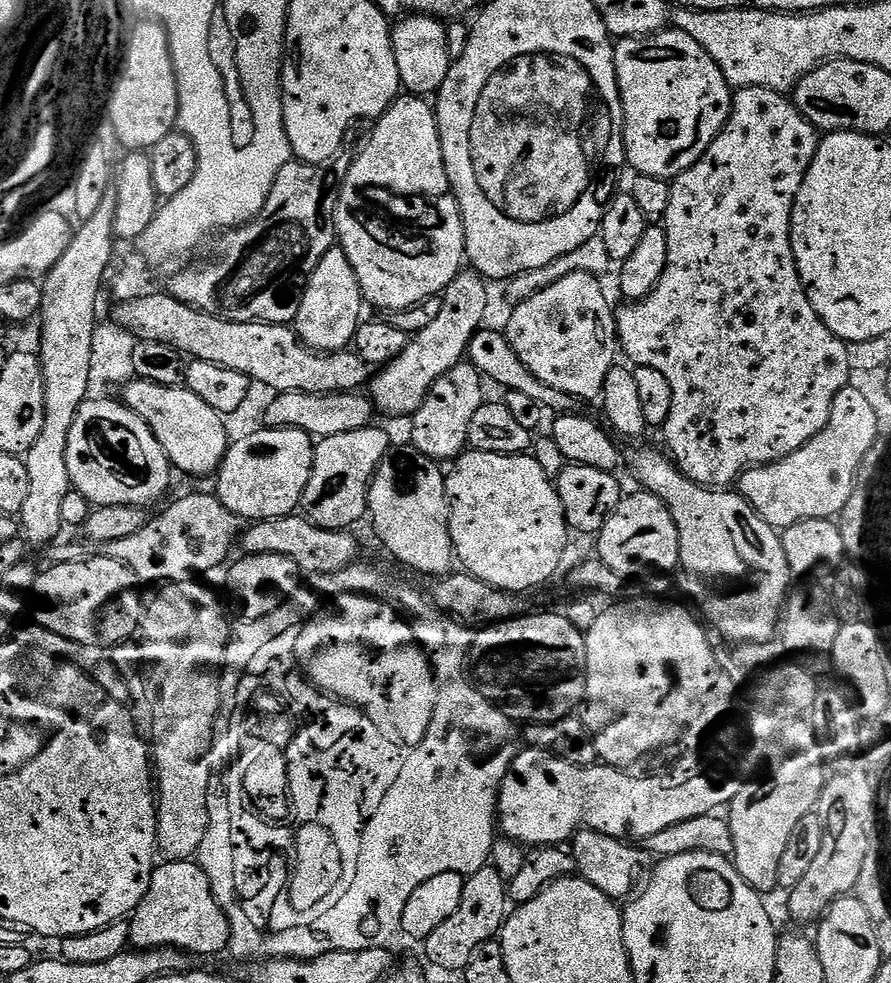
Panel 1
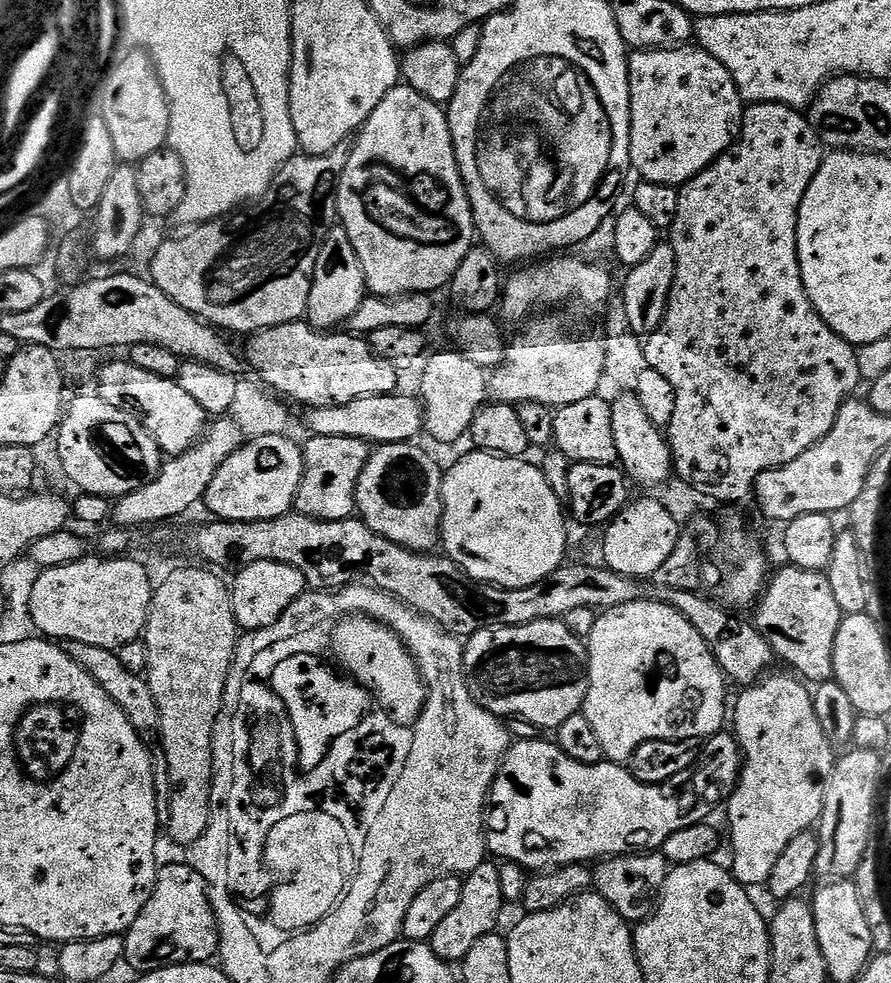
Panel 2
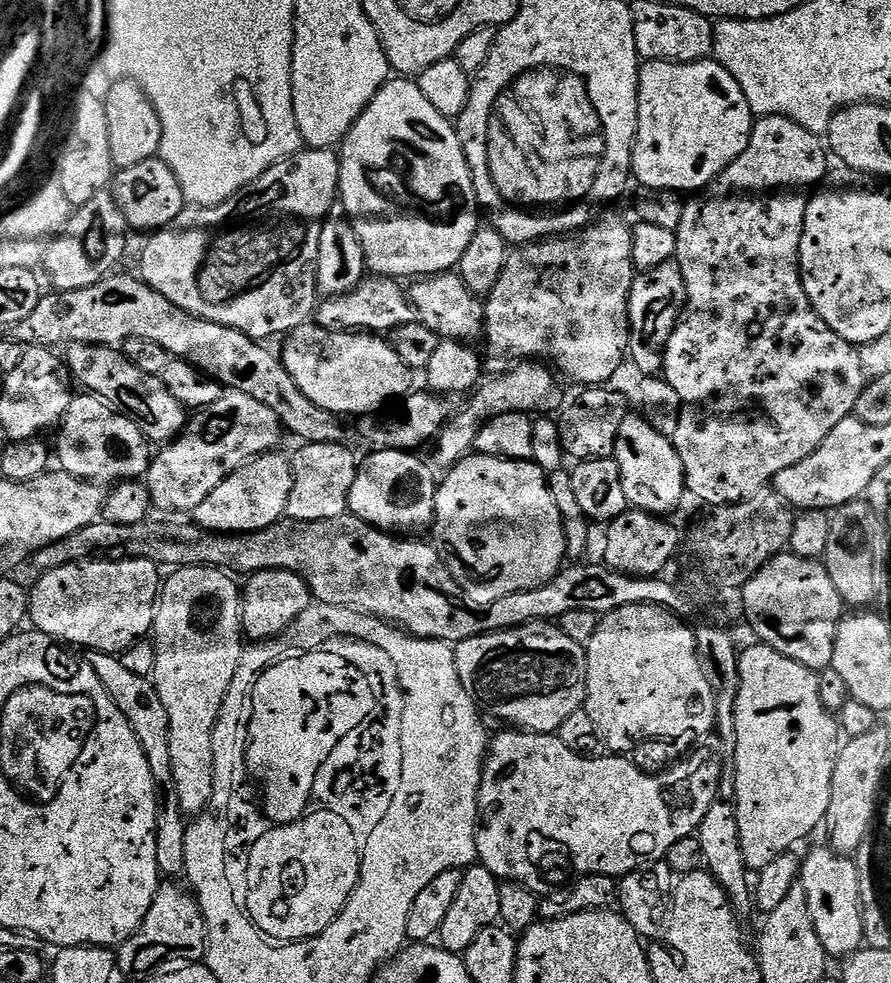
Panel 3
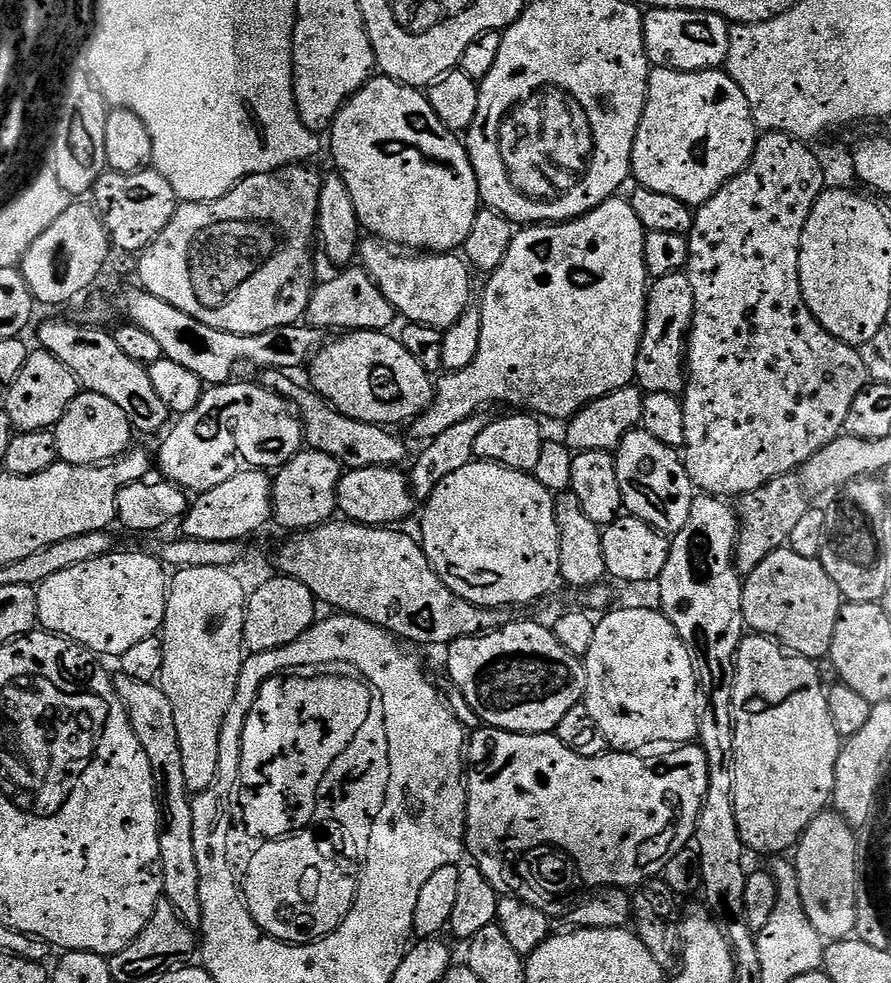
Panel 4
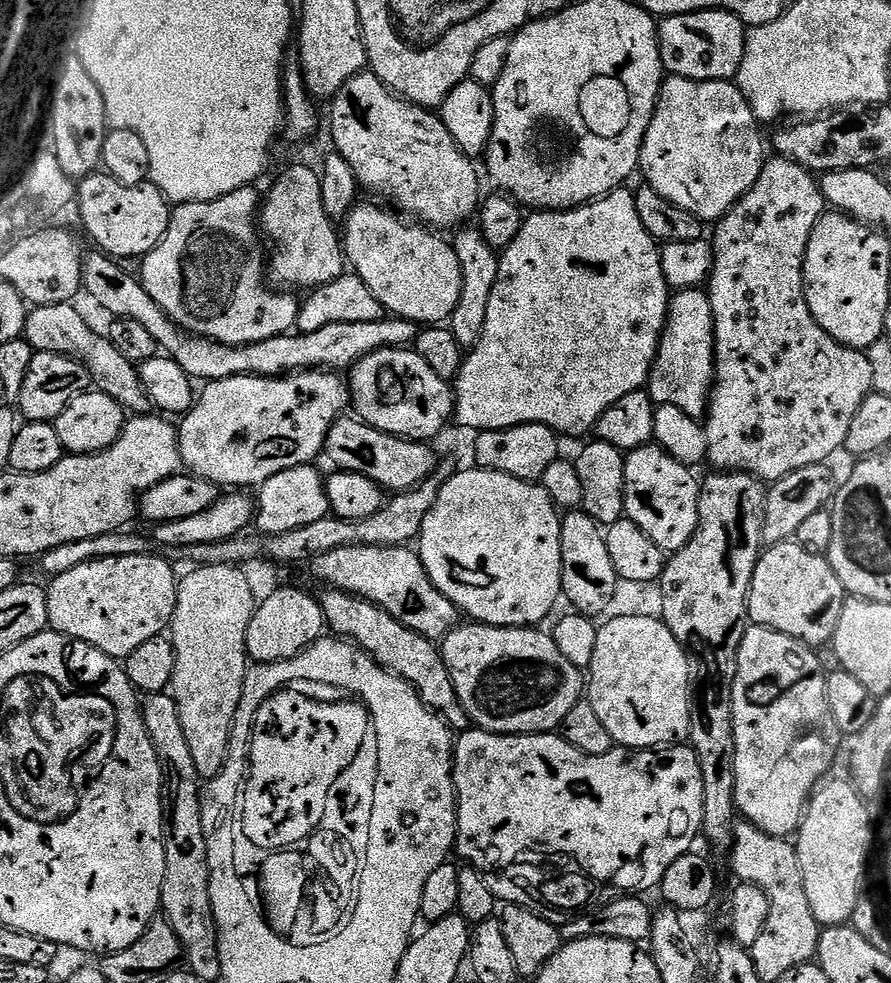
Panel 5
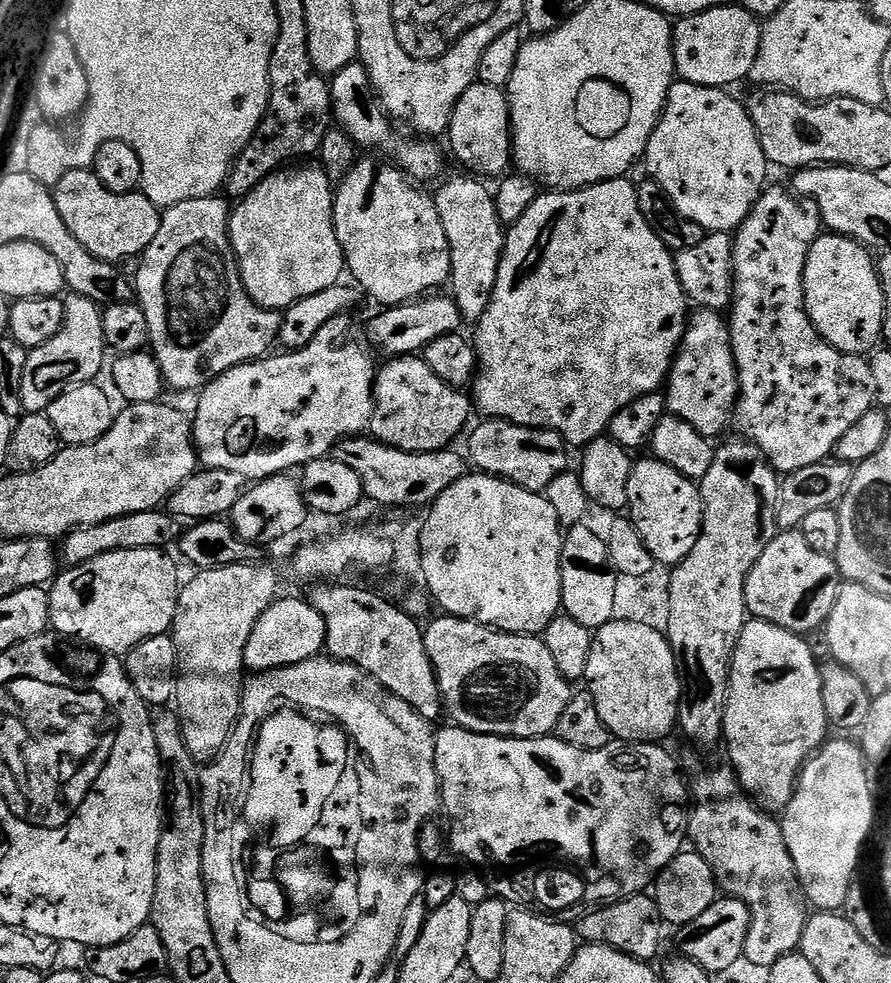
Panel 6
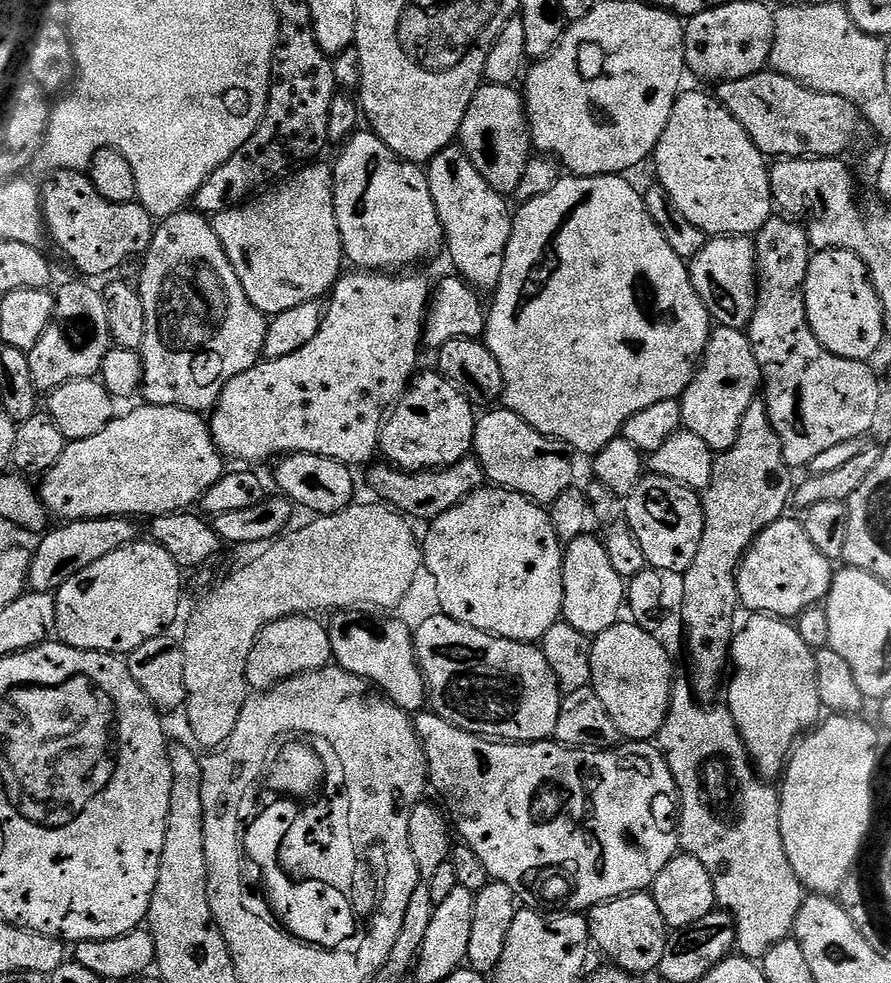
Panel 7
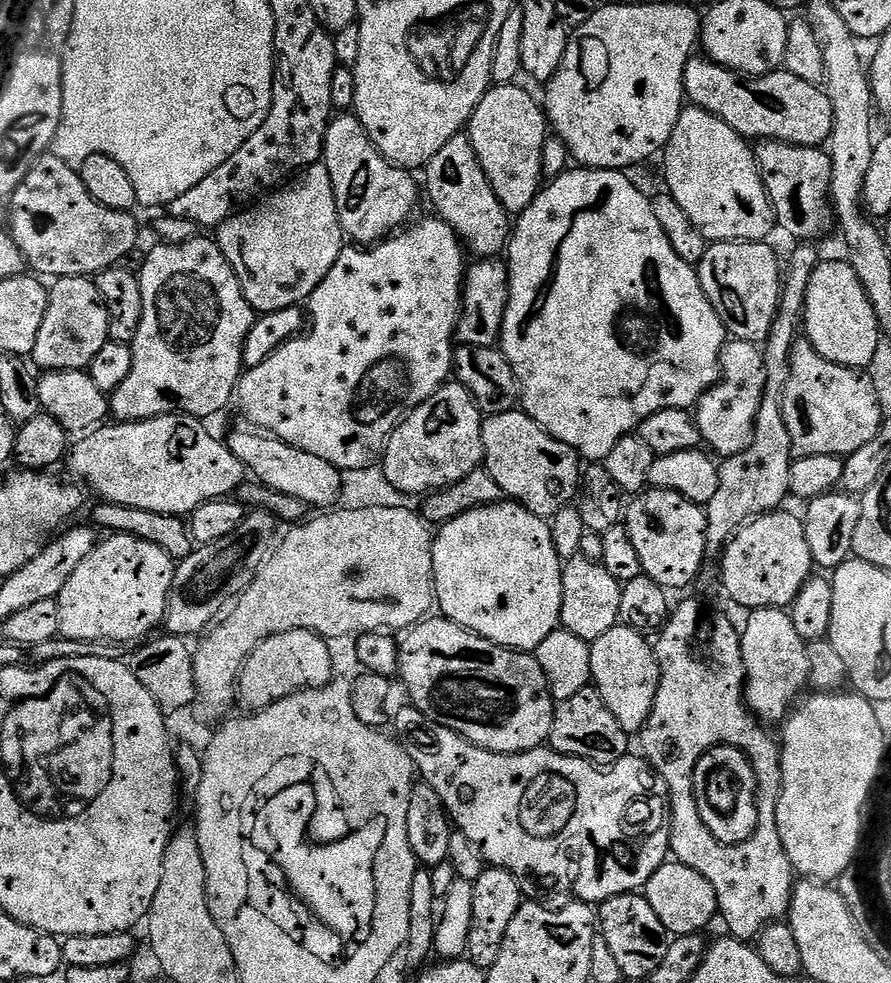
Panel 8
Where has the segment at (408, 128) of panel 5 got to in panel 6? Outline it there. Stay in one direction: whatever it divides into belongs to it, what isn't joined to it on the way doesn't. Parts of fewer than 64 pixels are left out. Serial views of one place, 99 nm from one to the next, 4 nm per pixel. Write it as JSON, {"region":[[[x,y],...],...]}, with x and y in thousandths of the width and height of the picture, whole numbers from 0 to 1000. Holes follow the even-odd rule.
{"region":[[[401,63],[379,71],[377,76],[371,78],[370,89],[373,92],[373,117],[376,125],[386,130],[388,136],[393,136],[395,143],[405,152],[413,151],[409,153],[421,153],[426,157],[435,157],[431,155],[435,155],[440,151],[441,160],[439,159],[439,162],[457,175],[459,180],[466,181],[468,184],[485,183],[497,173],[498,159],[485,148],[488,145],[476,140],[444,142],[444,134],[440,131],[441,123],[431,113],[430,106],[422,101],[418,93],[415,75],[409,70],[407,65]]]}

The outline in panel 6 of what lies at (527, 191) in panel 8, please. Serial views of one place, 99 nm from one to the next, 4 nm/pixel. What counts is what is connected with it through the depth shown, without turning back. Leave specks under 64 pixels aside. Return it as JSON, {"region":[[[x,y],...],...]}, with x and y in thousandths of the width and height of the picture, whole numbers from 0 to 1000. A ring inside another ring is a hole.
{"region":[[[538,83],[530,85],[527,92],[523,92],[523,96],[519,96],[510,108],[510,116],[501,135],[502,142],[508,157],[525,170],[522,172],[526,176],[539,181],[565,180],[576,166],[575,125],[569,93]]]}

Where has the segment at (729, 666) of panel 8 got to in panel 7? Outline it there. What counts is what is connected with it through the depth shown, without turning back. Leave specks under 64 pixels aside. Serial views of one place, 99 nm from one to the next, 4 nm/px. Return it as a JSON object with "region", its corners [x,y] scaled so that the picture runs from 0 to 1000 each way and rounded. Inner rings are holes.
{"region":[[[760,691],[754,698],[754,713],[750,719],[747,734],[743,734],[738,760],[747,771],[752,779],[752,787],[756,787],[759,802],[763,805],[762,866],[783,873],[783,877],[792,881],[792,889],[797,889],[797,897],[801,897],[805,921],[811,927],[820,928],[822,933],[826,935],[825,967],[840,977],[853,979],[862,967],[873,962],[873,958],[883,956],[890,951],[896,926],[900,926],[902,921],[905,904],[899,899],[896,889],[891,889],[891,881],[887,881],[887,873],[882,873],[882,861],[878,857],[875,808],[872,799],[859,793],[845,779],[835,752],[828,747],[828,739],[817,719],[799,719],[804,718],[788,718],[771,691]],[[805,771],[816,777],[817,784],[820,786],[820,797],[824,799],[826,835],[823,838],[807,834],[799,827],[800,819],[792,813],[788,782],[795,774]]]}

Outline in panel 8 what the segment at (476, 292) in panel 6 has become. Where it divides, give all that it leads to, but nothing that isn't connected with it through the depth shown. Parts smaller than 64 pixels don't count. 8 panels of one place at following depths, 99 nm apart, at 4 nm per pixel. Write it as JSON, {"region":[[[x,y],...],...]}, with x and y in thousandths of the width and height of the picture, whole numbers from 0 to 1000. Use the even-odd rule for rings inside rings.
{"region":[[[517,136],[505,140],[492,157],[487,157],[485,164],[478,169],[480,175],[480,191],[478,187],[478,199],[485,202],[489,211],[488,219],[503,227],[516,242],[526,257],[531,256],[534,262],[557,262],[570,251],[570,245],[575,239],[576,229],[572,227],[572,217],[559,205],[541,169],[536,165],[536,157],[532,157],[532,149],[525,143],[524,137]]]}

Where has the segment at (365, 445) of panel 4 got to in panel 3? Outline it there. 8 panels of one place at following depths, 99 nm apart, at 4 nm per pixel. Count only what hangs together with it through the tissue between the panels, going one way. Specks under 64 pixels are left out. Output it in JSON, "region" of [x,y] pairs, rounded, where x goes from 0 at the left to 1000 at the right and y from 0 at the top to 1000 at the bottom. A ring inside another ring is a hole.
{"region":[[[122,280],[92,295],[46,300],[38,319],[18,331],[16,344],[28,352],[59,356],[66,355],[66,350],[138,352],[146,344],[168,344],[168,348],[177,348],[190,363],[213,367],[224,377],[239,383],[253,396],[275,399],[294,409],[294,413],[303,413],[303,417],[314,424],[315,432],[322,438],[324,435],[337,450],[380,452],[387,447],[383,424],[361,417],[361,413],[352,413],[352,409],[330,393],[330,385],[321,380],[318,365],[311,359],[309,362],[301,352],[272,340],[272,336],[213,320],[152,280],[130,280]]]}

